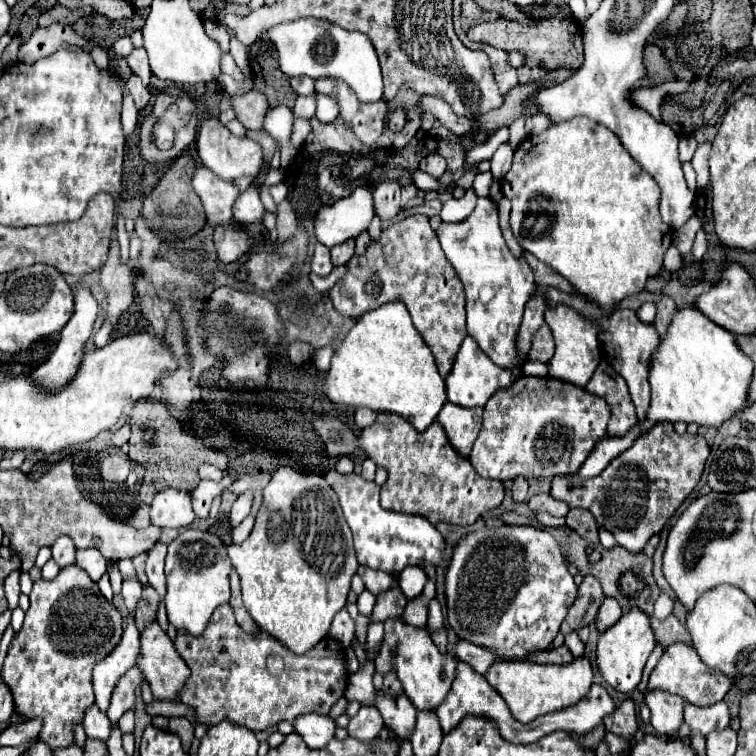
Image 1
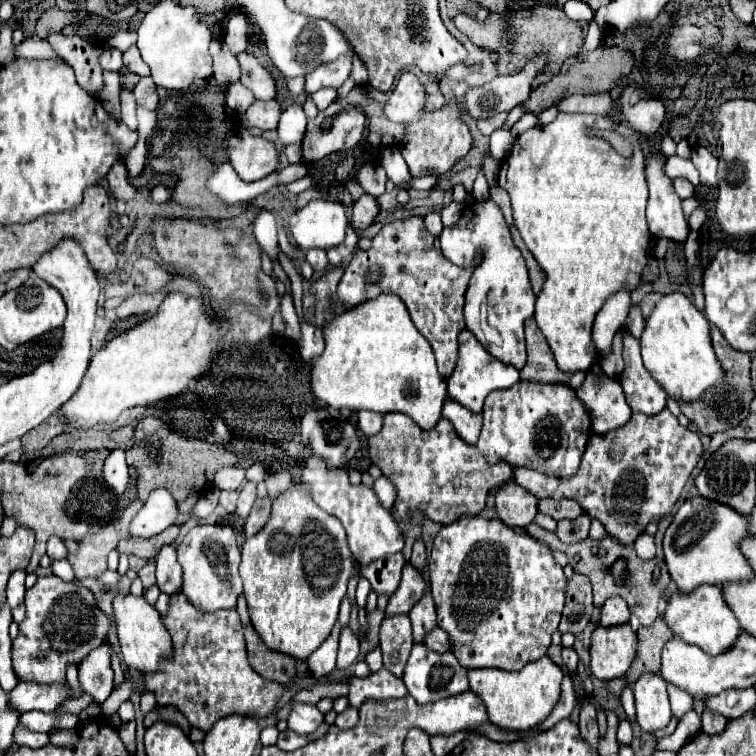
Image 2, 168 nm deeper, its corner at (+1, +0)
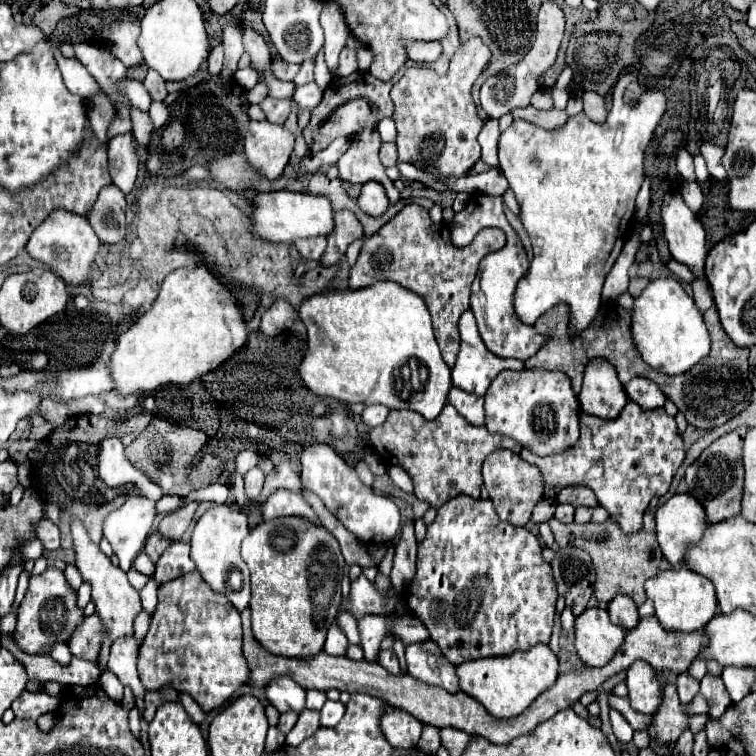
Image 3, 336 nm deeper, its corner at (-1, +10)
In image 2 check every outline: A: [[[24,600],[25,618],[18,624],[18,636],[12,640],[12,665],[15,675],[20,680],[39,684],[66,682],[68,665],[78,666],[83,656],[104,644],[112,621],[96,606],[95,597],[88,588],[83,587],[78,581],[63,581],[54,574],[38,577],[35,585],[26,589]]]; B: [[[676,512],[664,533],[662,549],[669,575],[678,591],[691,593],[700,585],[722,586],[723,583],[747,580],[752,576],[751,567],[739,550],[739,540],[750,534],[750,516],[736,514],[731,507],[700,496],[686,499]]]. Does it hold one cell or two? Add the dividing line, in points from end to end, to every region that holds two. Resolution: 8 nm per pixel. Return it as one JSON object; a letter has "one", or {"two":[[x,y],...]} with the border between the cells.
{"A":"one","B":"one"}

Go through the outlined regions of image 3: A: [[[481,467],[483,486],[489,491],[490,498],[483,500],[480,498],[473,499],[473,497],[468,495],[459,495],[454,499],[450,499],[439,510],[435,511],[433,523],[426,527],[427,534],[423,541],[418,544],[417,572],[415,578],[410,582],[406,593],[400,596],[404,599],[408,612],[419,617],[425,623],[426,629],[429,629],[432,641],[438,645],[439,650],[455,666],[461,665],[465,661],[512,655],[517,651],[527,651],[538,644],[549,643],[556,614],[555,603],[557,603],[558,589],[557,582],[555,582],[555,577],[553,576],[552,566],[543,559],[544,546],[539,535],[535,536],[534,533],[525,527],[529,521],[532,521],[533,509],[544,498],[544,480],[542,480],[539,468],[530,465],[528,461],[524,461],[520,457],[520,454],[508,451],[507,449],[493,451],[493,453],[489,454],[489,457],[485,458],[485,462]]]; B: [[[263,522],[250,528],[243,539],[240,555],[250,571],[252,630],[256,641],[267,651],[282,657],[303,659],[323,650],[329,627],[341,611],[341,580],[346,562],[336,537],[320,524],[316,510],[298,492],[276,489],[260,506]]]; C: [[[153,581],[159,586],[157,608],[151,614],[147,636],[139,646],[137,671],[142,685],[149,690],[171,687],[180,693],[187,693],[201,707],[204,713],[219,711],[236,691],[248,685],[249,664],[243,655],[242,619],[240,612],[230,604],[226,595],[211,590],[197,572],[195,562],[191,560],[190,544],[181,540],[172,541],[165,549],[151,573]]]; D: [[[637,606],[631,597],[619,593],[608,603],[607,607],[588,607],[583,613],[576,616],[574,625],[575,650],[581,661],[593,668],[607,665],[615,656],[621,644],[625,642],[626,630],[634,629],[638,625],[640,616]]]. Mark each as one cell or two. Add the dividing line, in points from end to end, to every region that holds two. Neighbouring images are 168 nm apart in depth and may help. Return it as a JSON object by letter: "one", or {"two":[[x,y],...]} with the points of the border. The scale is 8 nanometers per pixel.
{"A":{"two":[[490,498],[497,515],[502,520],[524,526]]},"B":{"two":[[263,522],[285,515],[300,515],[319,524]]},"C":{"two":[[195,570],[184,572],[159,586]]},"D":{"two":[[606,607],[609,619],[625,630]]}}

